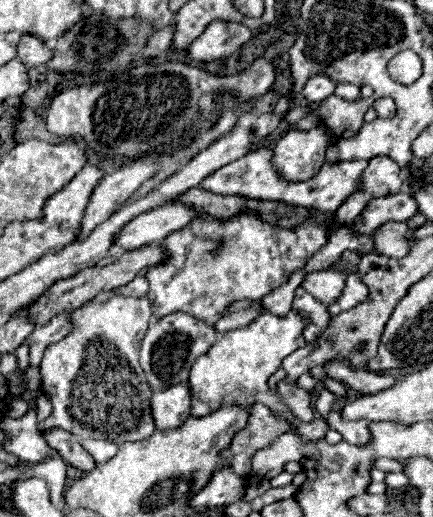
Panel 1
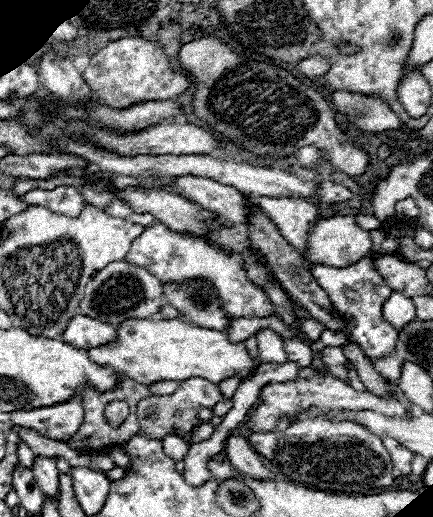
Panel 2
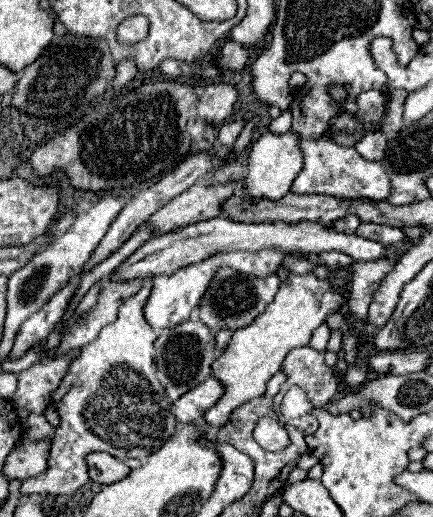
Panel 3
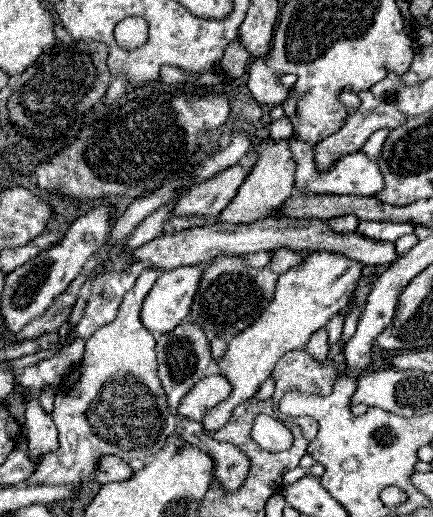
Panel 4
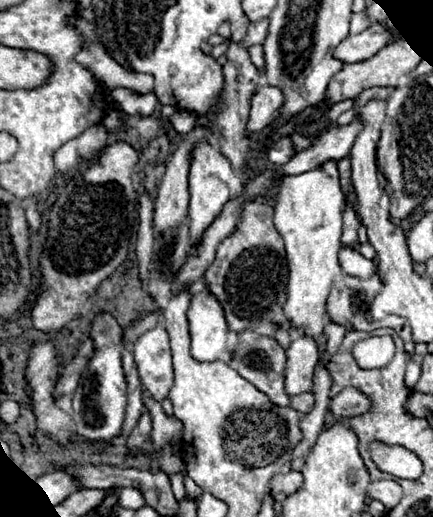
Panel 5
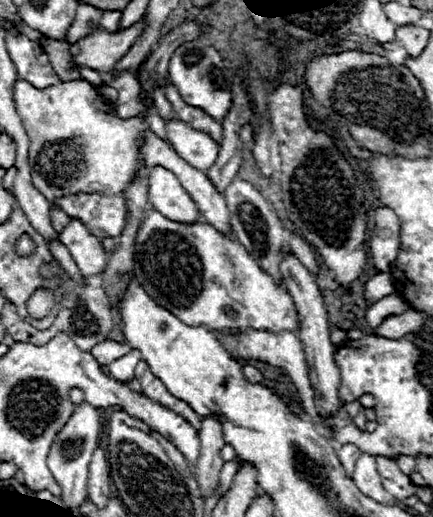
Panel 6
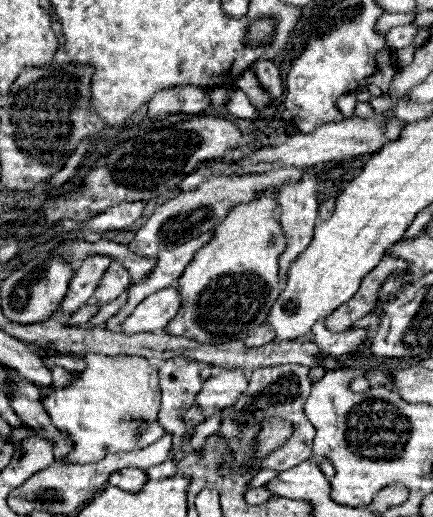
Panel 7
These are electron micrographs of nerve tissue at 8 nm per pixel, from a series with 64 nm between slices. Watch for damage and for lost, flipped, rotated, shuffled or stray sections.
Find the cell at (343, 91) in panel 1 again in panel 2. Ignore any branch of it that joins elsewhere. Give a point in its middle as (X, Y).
(424, 238)

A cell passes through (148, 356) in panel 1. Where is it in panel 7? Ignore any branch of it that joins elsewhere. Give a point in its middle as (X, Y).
(181, 377)

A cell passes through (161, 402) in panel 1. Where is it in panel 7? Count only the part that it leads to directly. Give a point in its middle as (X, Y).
(225, 388)

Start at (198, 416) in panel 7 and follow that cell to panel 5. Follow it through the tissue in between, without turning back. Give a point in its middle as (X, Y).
(304, 404)

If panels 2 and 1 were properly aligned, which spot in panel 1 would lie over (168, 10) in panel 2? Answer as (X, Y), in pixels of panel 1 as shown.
(8, 114)

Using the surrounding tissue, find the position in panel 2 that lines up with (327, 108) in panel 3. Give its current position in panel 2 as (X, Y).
(403, 248)

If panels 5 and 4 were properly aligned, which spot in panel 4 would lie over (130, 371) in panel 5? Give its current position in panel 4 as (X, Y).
(77, 286)

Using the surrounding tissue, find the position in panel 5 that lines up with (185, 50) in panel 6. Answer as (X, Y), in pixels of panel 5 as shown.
(93, 429)

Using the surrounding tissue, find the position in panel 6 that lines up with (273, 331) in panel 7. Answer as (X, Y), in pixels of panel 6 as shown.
(140, 310)

